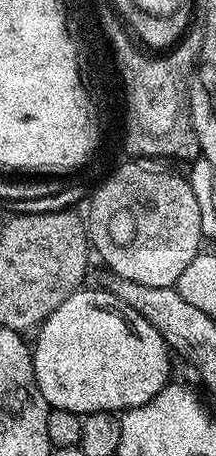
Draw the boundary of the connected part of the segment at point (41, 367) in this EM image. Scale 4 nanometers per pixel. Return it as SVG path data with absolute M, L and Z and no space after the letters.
M81 287L69 295L69 299L65 299L65 303L61 303L61 307L57 307L57 311L50 313L46 321L38 326L39 338L33 341L33 356L35 381L41 387L41 395L45 395L50 408L80 415L115 413L141 407L172 380L172 354L157 327L153 327L149 319L141 319L141 315L137 315L129 303L117 299L110 288L87 288Z

